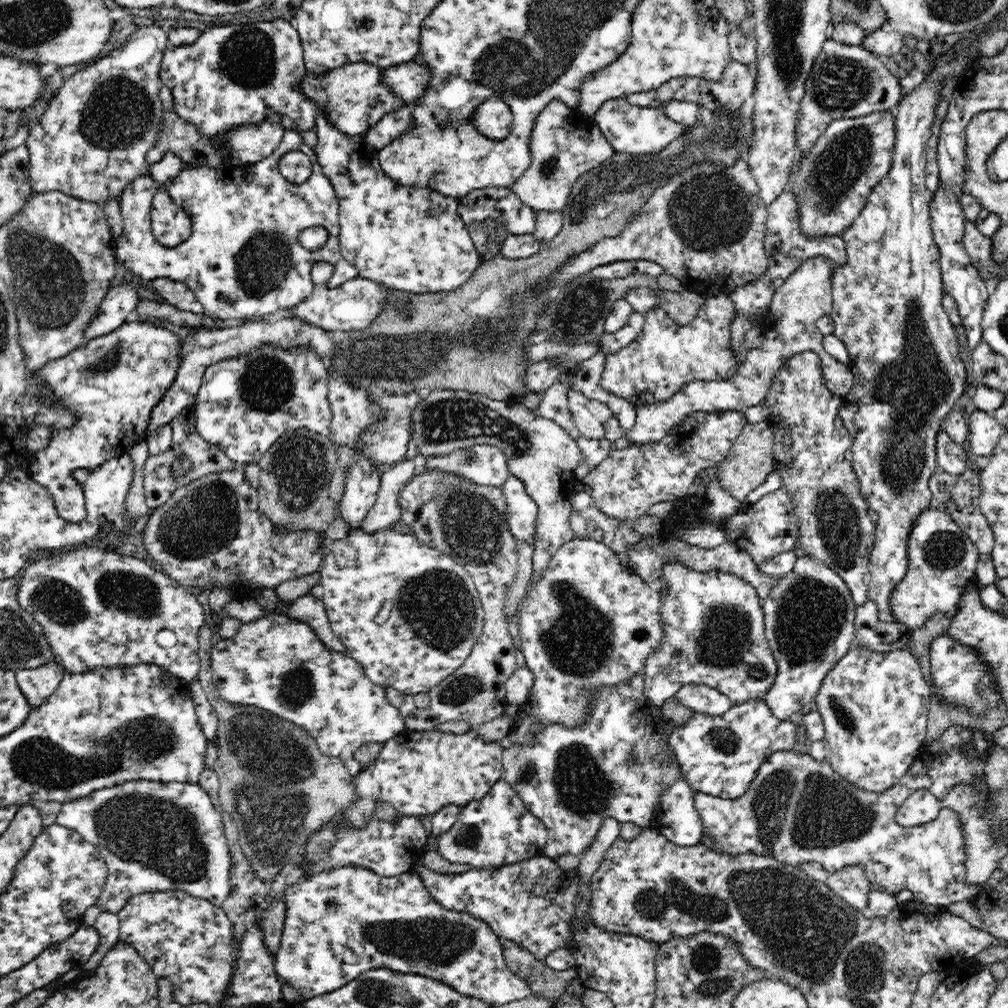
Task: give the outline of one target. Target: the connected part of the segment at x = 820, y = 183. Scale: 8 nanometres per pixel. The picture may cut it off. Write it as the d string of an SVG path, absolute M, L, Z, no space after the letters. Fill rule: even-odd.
M871 112L853 119L831 120L820 138L802 158L798 157L793 166L787 191L795 194L799 210L800 230L804 236L838 236L848 230L860 216L868 197L876 184L888 174L892 167L895 148L895 117L886 112Z

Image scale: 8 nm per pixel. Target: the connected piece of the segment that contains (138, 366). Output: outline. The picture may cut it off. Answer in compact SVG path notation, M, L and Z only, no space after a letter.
M133 318L127 320L114 332L98 336L90 342L69 352L67 356L46 364L40 370L40 381L48 387L50 395L59 404L63 404L75 414L76 424L66 430L50 430L52 437L46 447L34 452L34 460L28 466L28 476L50 491L54 498L55 508L64 520L72 523L80 522L87 515L85 508L84 487L80 481L72 477L74 470L89 468L94 470L100 464L130 454L134 446L147 438L147 429L152 421L152 408L163 400L165 393L174 385L178 368L181 364L180 336L168 329L140 322Z

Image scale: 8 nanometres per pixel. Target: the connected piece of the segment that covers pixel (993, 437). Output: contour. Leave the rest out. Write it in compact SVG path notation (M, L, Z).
M974 411L968 420L970 450L976 456L988 456L1004 434L991 412Z

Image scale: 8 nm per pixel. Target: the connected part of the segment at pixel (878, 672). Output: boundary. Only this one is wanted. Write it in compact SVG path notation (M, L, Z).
M853 644L836 666L828 672L815 696L818 713L824 723L824 739L831 754L832 768L856 788L868 792L886 792L912 768L924 745L931 703L932 686L924 679L918 659L906 648L893 651L874 651Z

